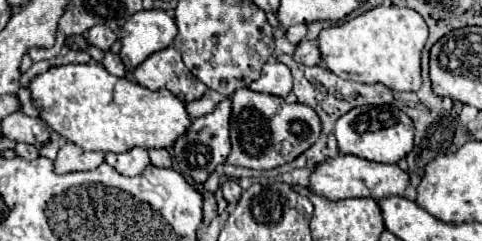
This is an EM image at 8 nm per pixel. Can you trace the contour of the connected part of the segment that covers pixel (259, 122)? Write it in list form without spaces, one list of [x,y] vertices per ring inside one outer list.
[[[249,88],[237,90],[233,96],[231,112],[231,144],[233,150],[225,164],[269,170],[295,160],[307,148],[311,148],[321,134],[321,120],[317,112],[307,104],[287,104],[283,98],[253,92]]]

